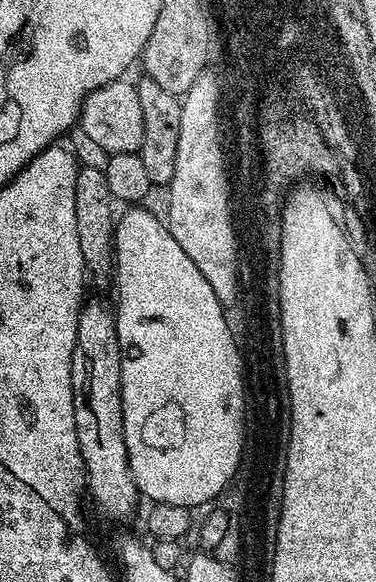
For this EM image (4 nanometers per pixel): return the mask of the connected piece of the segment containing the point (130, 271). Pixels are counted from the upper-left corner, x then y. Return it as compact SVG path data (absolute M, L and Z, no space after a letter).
M128 208L123 215L119 215L116 232L114 235L114 283L116 282L116 290L120 293L120 299L114 302L114 313L116 316L116 327L118 328L118 344L120 345L120 359L122 360L122 416L124 417L124 431L126 432L126 448L130 456L130 472L134 476L134 484L137 490L145 499L149 498L149 503L155 504L176 504L187 506L189 508L202 504L203 502L212 502L223 492L228 486L228 481L232 477L237 477L238 471L241 469L241 458L244 457L244 441L246 437L246 429L244 430L244 363L245 359L241 355L241 349L237 346L237 340L233 334L233 327L228 322L228 318L224 315L226 310L225 303L218 300L218 296L214 296L214 288L210 288L210 284L206 284L206 276L202 276L202 272L198 272L198 264L194 264L194 260L190 260L190 256L186 256L186 252L182 252L178 240L174 240L174 236L168 231L167 225L163 221L160 222L148 210L140 210L144 208Z

